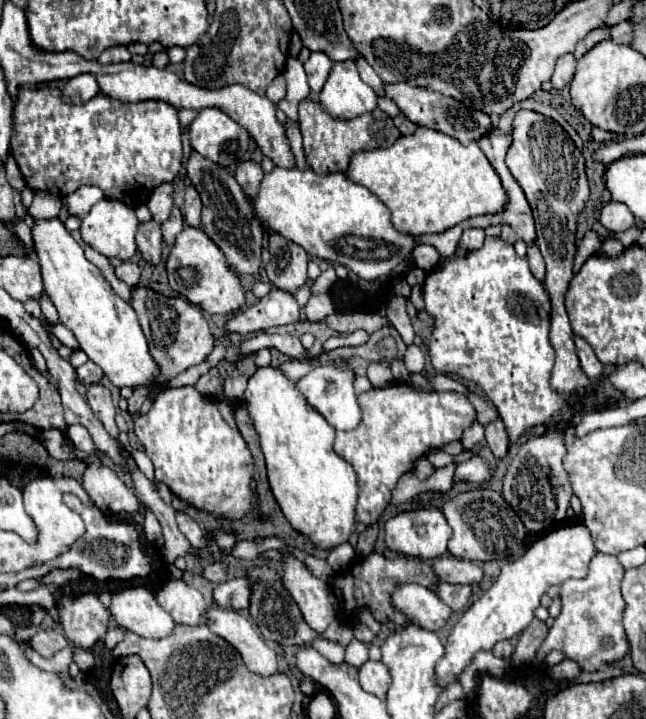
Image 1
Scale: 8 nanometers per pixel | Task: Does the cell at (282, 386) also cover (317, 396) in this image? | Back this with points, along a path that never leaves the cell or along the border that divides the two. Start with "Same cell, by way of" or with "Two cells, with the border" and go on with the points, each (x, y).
Two cells, with the border (296, 382), (296, 386), (303, 392), (304, 398), (307, 398), (309, 405), (312, 405), (319, 411), (336, 430)

